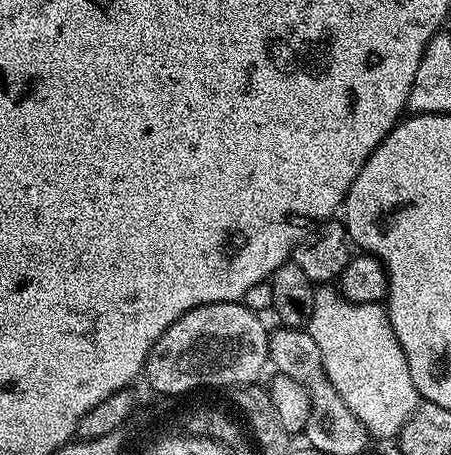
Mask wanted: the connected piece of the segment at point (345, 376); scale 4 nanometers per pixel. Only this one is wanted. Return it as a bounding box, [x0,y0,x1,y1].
[307,288,419,439]

